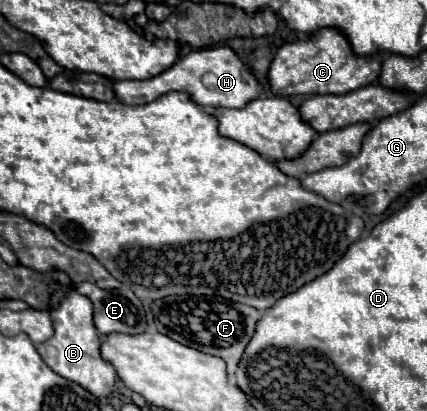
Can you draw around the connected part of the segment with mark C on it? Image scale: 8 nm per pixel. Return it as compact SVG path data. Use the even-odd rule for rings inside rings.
M323 28L317 34L291 42L279 48L275 54L267 80L275 96L297 94L347 94L357 88L377 82L381 70L381 56L357 56L353 54L347 38L335 28Z

